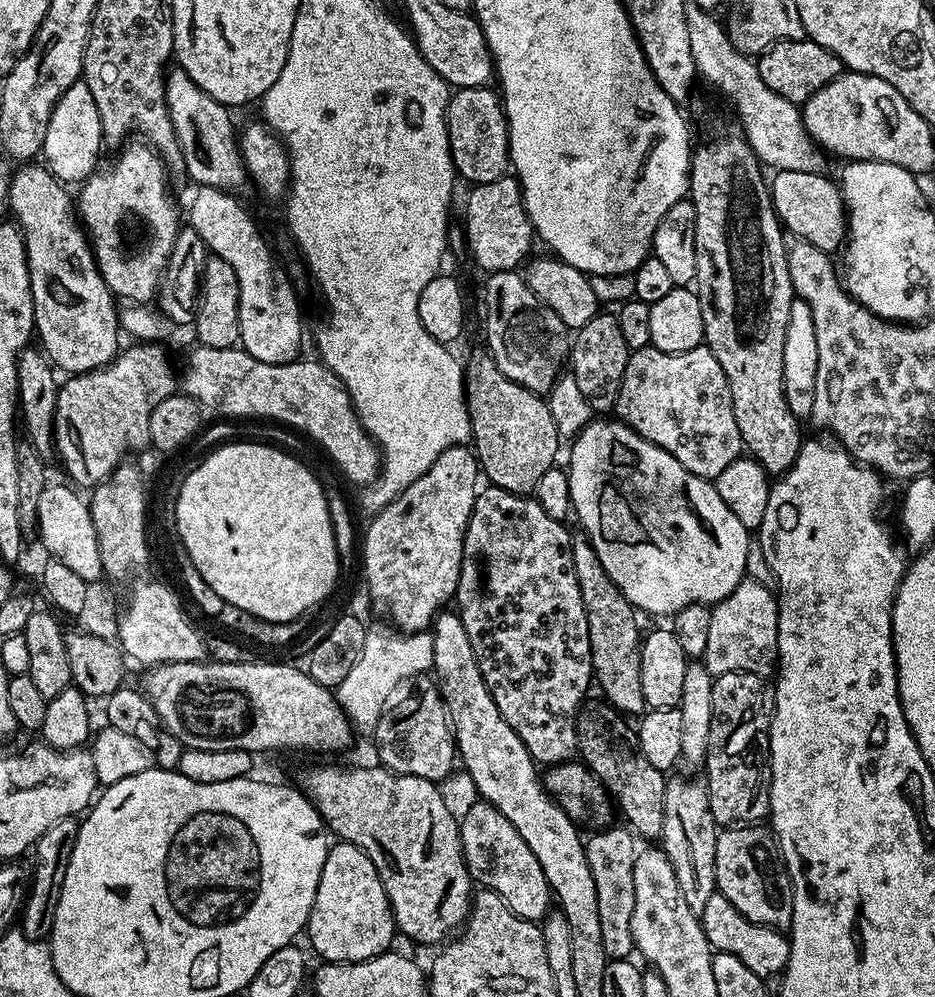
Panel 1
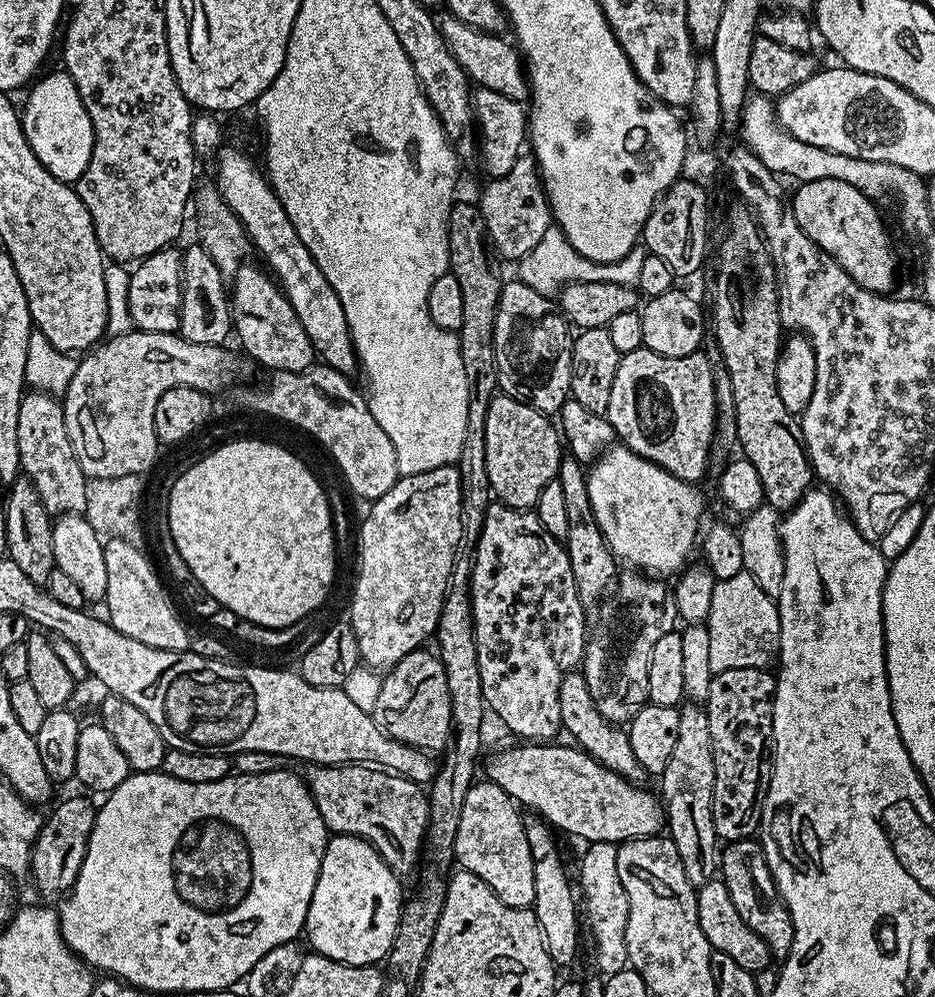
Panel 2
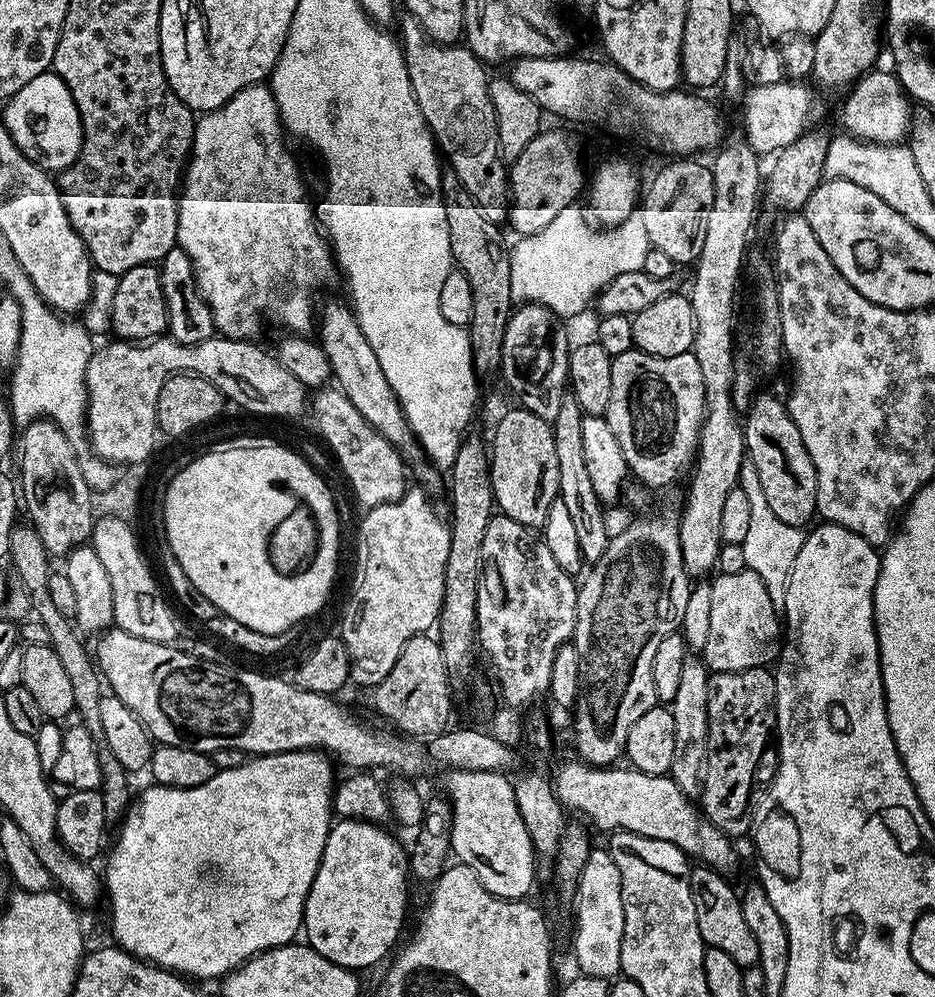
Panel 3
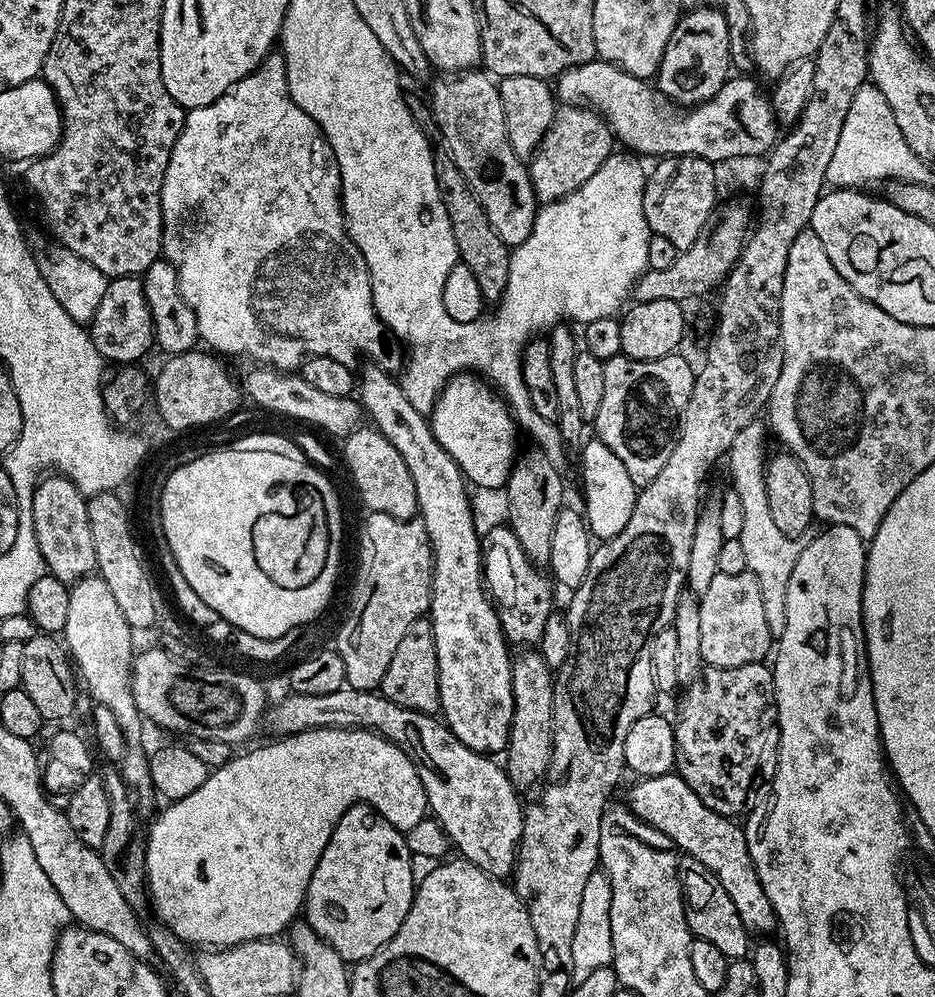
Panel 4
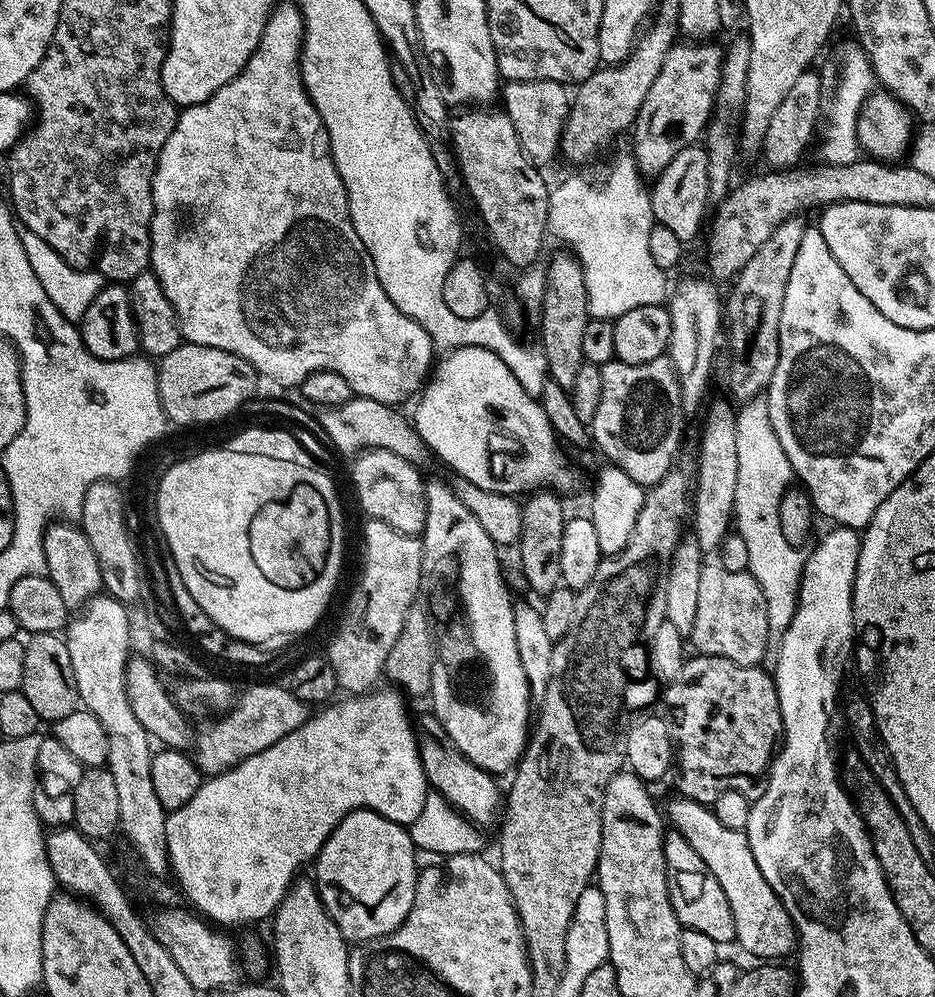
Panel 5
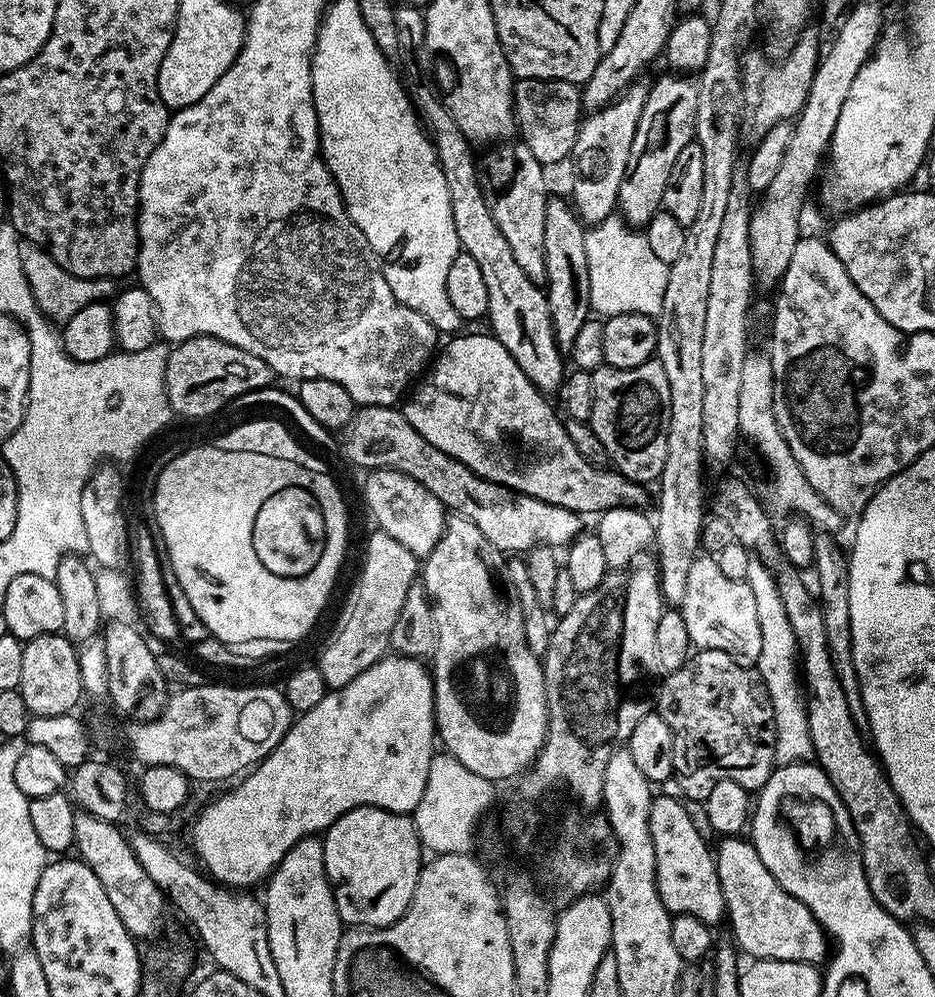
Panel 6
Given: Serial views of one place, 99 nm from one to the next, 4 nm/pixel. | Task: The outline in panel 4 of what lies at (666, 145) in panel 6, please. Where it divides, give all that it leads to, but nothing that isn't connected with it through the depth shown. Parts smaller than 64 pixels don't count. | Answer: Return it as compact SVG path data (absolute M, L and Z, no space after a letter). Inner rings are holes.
M719 7L693 8L685 11L666 42L660 70L654 77L655 87L677 106L691 106L706 102L729 79L730 34L726 30L726 18Z

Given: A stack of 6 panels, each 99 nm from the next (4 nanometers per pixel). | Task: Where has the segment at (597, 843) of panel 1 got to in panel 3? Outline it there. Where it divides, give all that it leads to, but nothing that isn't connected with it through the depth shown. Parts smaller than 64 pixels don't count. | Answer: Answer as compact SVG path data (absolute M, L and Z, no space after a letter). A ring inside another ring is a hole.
M596 846L588 853L586 866L582 866L582 874L576 883L574 901L576 900L576 933L572 936L572 952L576 955L579 975L593 976L611 981L621 975L622 962L622 926L626 922L626 914L622 910L622 874L618 874L618 865L608 853L607 847Z

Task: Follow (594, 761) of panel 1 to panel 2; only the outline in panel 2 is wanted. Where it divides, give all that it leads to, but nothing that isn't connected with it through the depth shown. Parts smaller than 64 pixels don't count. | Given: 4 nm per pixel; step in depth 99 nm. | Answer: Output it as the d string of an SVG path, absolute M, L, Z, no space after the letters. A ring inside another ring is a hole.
M583 671L567 672L562 678L562 690L558 692L560 706L560 727L573 736L575 743L583 748L588 755L593 756L599 764L606 766L614 774L625 776L633 782L644 782L650 773L634 758L634 749L630 746L630 738L623 727L611 724L594 704L590 696L590 686L586 686Z

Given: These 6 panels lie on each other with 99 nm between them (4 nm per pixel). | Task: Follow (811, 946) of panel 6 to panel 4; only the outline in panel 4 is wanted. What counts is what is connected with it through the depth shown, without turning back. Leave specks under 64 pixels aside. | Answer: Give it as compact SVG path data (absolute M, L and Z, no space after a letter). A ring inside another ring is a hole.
M675 771L667 772L665 776L645 776L635 783L628 792L626 807L639 820L666 834L683 855L693 856L718 878L722 890L730 894L730 902L734 902L742 926L746 926L749 933L775 933L778 928L776 911L770 906L770 898L766 898L766 890L762 890L762 882L754 870L743 827L735 819L710 810L710 806L706 806L706 802L702 802Z

